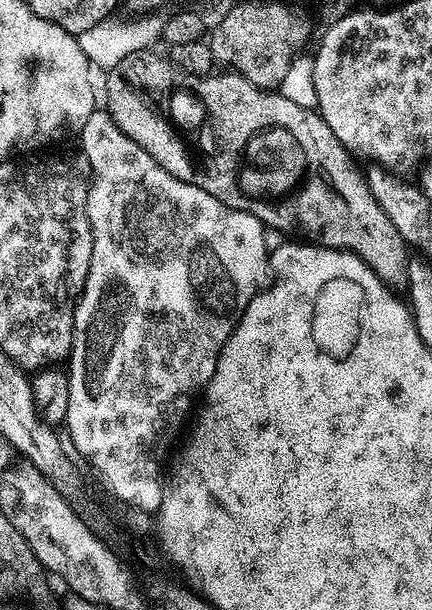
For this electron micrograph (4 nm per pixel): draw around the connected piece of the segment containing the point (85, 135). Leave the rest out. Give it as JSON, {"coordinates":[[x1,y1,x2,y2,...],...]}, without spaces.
{"coordinates":[[96,110,80,125,82,132,82,144,80,150,88,158,90,163,90,193,88,194,88,218,92,226,92,262,88,266,88,278,82,288,82,294,74,310,74,345,68,357,68,375,70,389,68,390,68,414,64,425,65,431,70,431,69,443,84,456,90,456,97,470,110,483,115,494,122,500,128,500,150,514,157,513,162,505,162,493,164,491,164,468,162,472,162,459,174,440,174,431,187,423,192,409,195,407,199,393,205,389,206,383,212,378,216,370,216,362,222,353,224,342,232,334,234,327,240,322,248,302,262,291,271,275,268,247,266,248,267,229,252,214,244,210,236,210,224,206,212,194,200,190,200,186,192,186,164,170,116,122,112,122,110,113,105,110]]}

